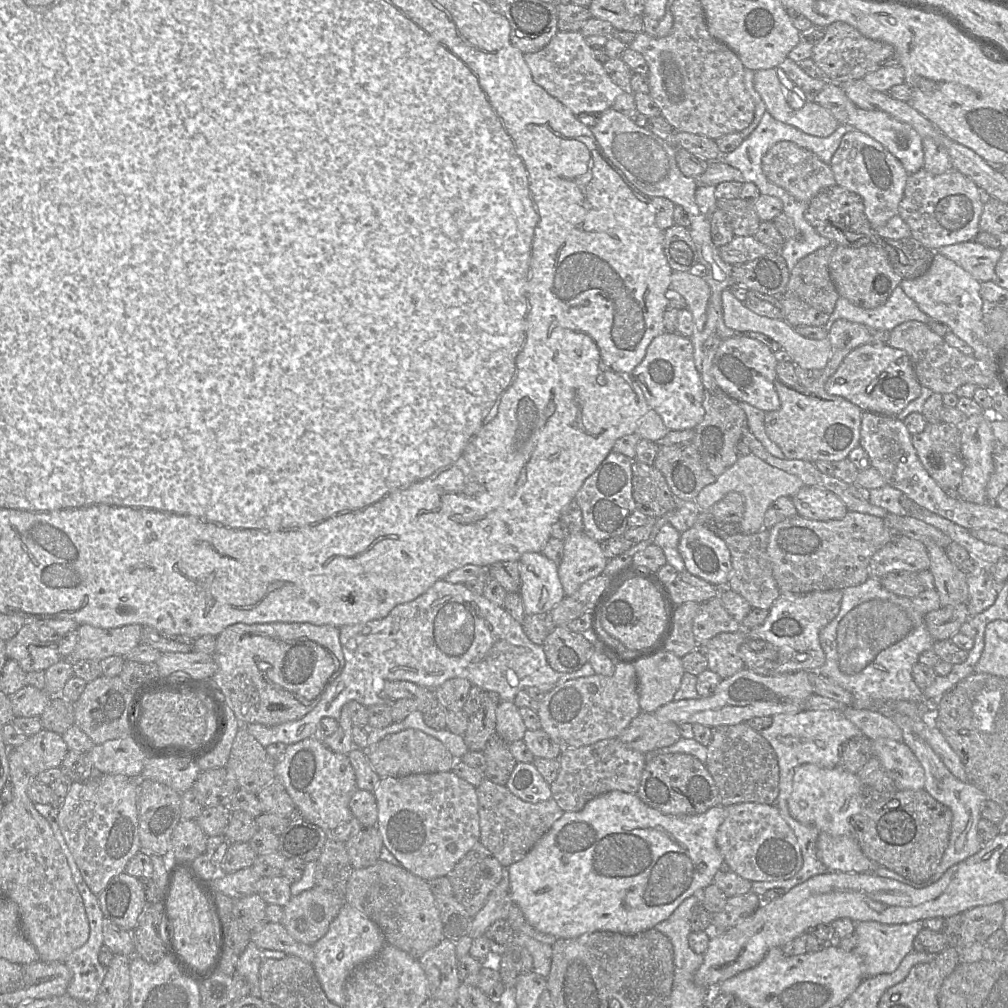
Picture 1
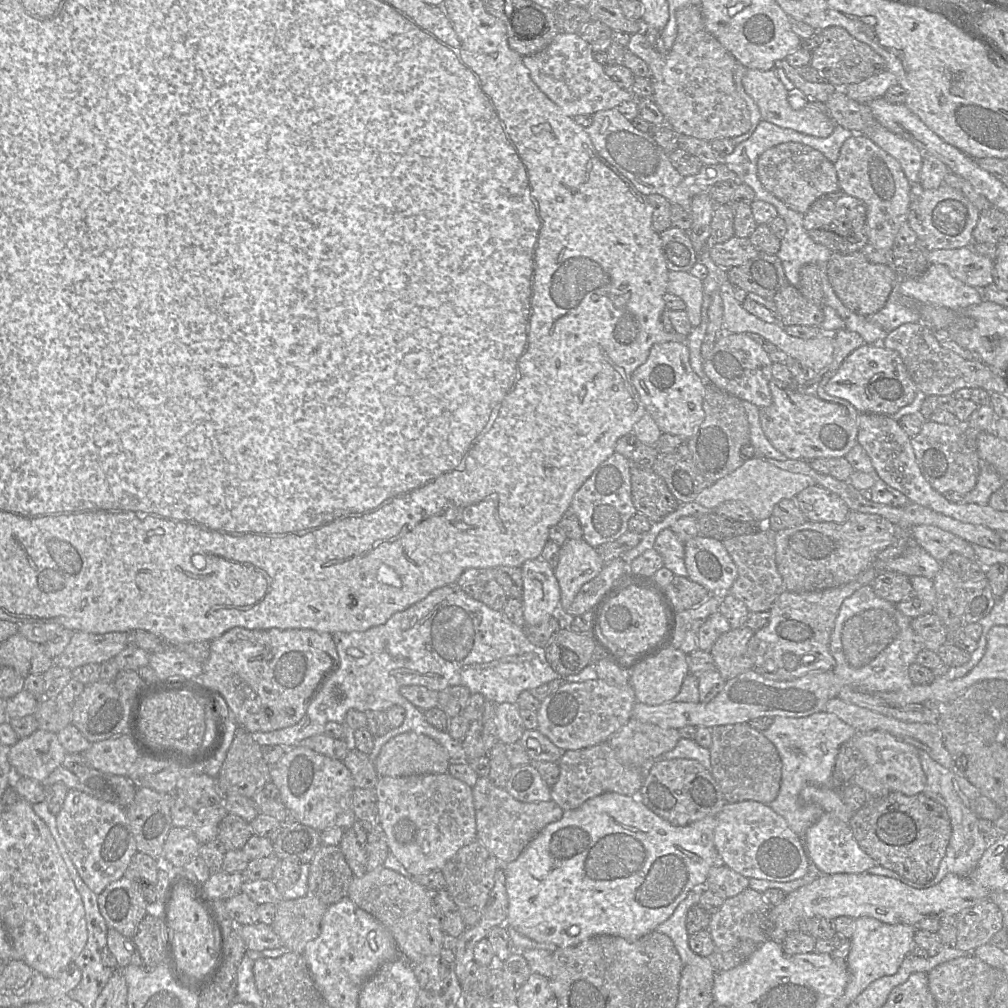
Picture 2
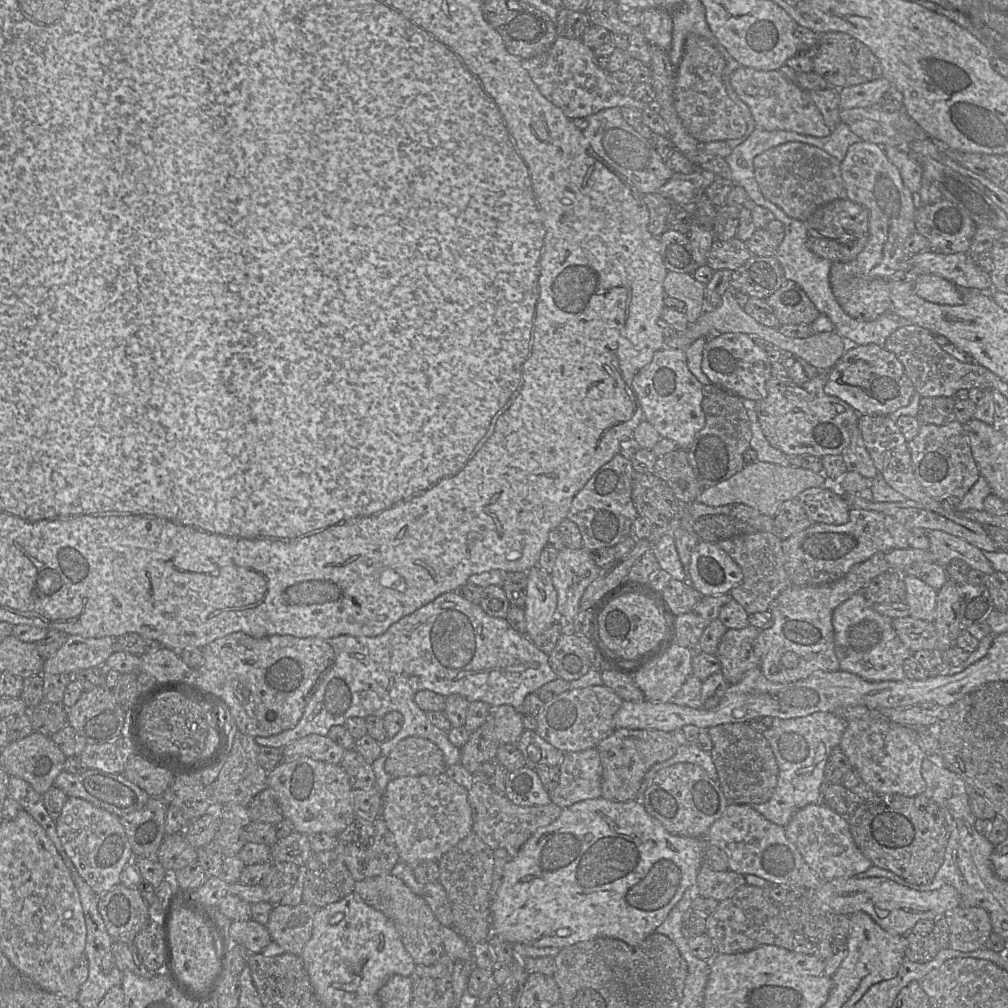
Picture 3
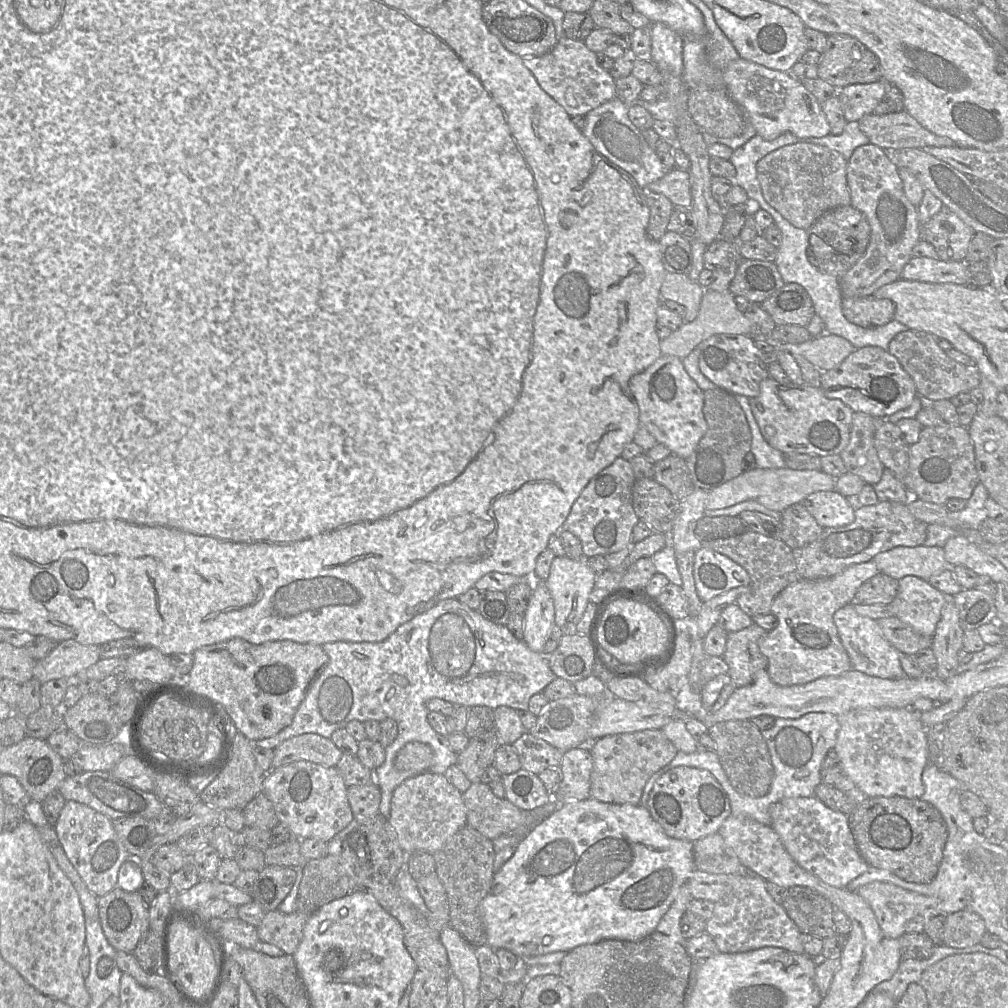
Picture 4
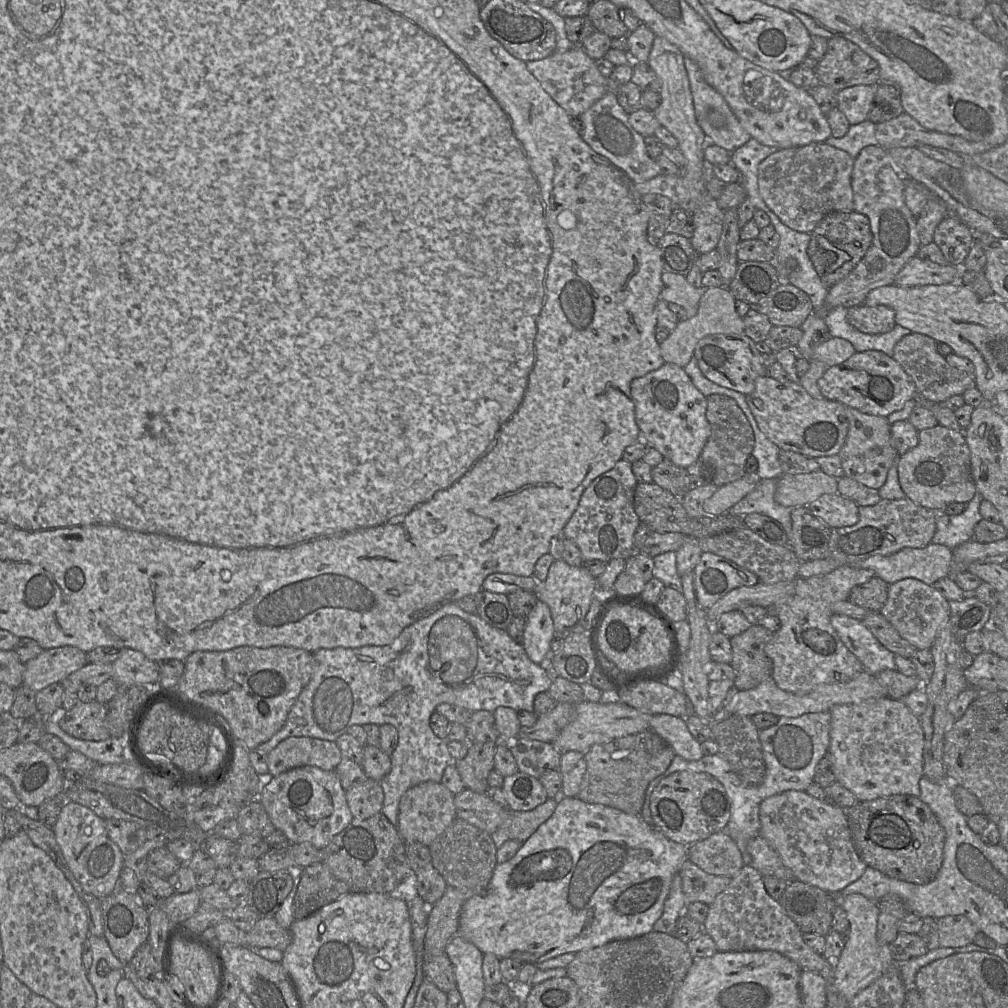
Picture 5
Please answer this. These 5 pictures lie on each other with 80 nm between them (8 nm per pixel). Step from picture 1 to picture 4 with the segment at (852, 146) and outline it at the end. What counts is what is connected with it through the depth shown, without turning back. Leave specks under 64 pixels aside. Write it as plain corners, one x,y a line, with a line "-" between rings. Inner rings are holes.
868,143
857,147
847,165
847,184
851,205
862,211
870,224
871,237
864,255
839,279
843,298
868,297
880,287
899,278
913,257
913,248
923,237
918,208
906,196
899,167
891,153

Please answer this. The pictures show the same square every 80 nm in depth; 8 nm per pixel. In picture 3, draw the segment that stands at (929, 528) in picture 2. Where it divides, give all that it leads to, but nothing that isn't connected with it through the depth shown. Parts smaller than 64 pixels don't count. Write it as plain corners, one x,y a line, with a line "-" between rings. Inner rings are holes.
940,530
927,531
933,561
943,566
952,560
962,560
971,569
991,575
995,570
984,552
969,542

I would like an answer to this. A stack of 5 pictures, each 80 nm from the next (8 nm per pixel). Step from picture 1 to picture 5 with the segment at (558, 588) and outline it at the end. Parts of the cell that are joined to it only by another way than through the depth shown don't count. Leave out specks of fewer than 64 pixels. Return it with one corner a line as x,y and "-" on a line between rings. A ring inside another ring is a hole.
538,600
526,618
523,647
528,657
536,664
545,664
550,654
554,624
549,606

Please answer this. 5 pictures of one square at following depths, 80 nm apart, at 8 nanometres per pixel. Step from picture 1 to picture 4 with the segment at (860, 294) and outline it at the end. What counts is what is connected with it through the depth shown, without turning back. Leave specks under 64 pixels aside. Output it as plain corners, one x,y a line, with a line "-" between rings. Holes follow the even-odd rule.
872,296
843,298
843,314
846,319
862,327
881,326
895,316
895,303
890,299

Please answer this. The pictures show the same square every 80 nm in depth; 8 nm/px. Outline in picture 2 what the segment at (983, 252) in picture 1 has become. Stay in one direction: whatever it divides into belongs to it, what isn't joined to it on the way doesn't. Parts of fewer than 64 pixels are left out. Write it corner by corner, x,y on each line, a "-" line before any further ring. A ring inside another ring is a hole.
972,246
930,251
928,262
945,265
954,277
977,289
993,283
994,260
976,253

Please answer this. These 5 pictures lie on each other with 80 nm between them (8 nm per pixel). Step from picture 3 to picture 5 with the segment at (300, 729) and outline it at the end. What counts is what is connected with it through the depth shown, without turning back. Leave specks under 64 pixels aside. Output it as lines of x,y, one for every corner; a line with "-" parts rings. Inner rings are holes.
455,602
408,626
389,645
320,649
313,655
312,677
291,707
283,727
268,741
250,751
268,754
289,737
312,737
336,742
352,725
393,725
398,731
398,743
390,756
391,771
379,784
384,792
381,813
396,828
399,803
405,792
423,782
440,783
445,768
455,763
446,739
437,737
430,727
430,717
439,704
448,703
470,711
488,710
494,713
497,707
504,706
515,711
531,712
535,696
547,692
554,678
546,664
534,663
523,645
515,642
506,630
489,625
478,614
465,612

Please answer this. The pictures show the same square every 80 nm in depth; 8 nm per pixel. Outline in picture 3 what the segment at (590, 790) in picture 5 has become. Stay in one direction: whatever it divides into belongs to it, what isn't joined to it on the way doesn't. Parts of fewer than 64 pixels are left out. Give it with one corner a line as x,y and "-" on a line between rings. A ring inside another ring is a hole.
615,728
596,746
602,765
601,797
614,802
636,800
645,773
653,765
672,757
678,746
672,732

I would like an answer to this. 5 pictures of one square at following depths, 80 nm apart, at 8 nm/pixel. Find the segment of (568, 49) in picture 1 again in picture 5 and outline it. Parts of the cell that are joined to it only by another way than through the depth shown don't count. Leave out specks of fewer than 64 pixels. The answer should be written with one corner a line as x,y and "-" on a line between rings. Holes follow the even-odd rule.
581,46
534,61
526,62
528,71
539,81
542,88
571,117
579,117
609,90
609,77
604,77

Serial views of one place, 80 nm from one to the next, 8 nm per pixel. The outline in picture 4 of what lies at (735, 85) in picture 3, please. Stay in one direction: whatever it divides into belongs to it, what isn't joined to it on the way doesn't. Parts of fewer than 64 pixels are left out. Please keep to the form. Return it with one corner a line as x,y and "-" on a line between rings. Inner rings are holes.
739,58
725,67
722,78
728,95
747,113
756,133
764,140
772,141
787,132
801,141
830,134
821,104
790,73
768,69

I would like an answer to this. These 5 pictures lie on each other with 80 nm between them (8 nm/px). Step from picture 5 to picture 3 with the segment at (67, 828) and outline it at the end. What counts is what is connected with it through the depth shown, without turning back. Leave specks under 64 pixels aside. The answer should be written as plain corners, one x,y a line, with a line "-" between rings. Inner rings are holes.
68,797
55,826
64,851
96,895
120,883
120,873
134,859
120,817
82,798

